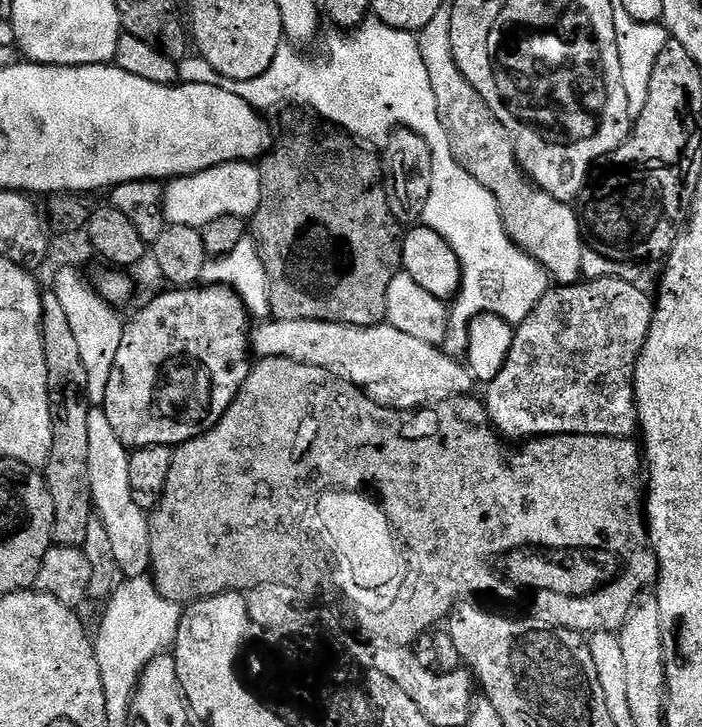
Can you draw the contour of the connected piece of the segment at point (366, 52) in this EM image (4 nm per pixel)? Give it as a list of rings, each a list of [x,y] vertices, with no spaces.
[[[375,18],[365,19],[364,23],[359,28],[349,31],[347,34],[336,34],[340,36],[332,36],[328,40],[328,49],[325,50],[324,56],[303,56],[299,52],[299,47],[296,46],[282,46],[278,50],[278,54],[274,54],[274,62],[270,62],[270,70],[266,70],[266,74],[258,74],[258,78],[250,78],[249,80],[228,80],[222,74],[218,74],[218,70],[214,70],[214,66],[210,66],[210,62],[206,62],[198,54],[189,54],[179,61],[178,64],[178,80],[181,84],[201,84],[202,86],[218,86],[230,90],[230,94],[238,94],[238,98],[242,98],[242,102],[246,102],[251,108],[259,110],[261,113],[268,114],[271,108],[284,108],[287,104],[297,104],[300,108],[309,108],[312,112],[317,112],[324,120],[329,120],[329,125],[335,126],[341,133],[347,134],[357,141],[368,142],[364,140],[376,140],[380,136],[380,127],[384,124],[384,115],[389,112],[394,119],[397,120],[401,129],[409,132],[417,132],[418,135],[423,136],[429,145],[440,144],[434,148],[434,156],[432,162],[432,179],[430,181],[430,194],[428,201],[424,207],[424,215],[422,217],[423,223],[430,230],[434,230],[442,238],[446,238],[448,245],[454,250],[454,254],[458,254],[460,259],[460,291],[456,293],[454,299],[450,304],[450,315],[448,317],[448,327],[444,337],[443,347],[447,349],[451,355],[460,358],[467,353],[468,350],[468,323],[474,318],[478,318],[482,314],[497,315],[502,318],[507,324],[513,326],[521,324],[522,321],[530,314],[530,310],[534,310],[534,306],[538,306],[538,302],[544,295],[548,293],[550,287],[550,277],[544,271],[544,267],[539,264],[534,258],[530,258],[524,253],[522,249],[517,246],[515,242],[506,234],[504,223],[502,222],[502,214],[498,210],[498,202],[494,198],[494,194],[490,194],[490,190],[486,190],[486,186],[482,186],[482,182],[478,182],[478,178],[474,178],[470,174],[466,174],[466,170],[462,165],[452,157],[452,151],[447,144],[448,139],[444,133],[444,128],[440,125],[438,118],[438,106],[434,98],[434,86],[430,86],[430,74],[426,74],[426,62],[422,62],[422,50],[420,49],[419,39],[413,33],[403,32],[397,28],[391,28],[382,23],[381,20]]]

